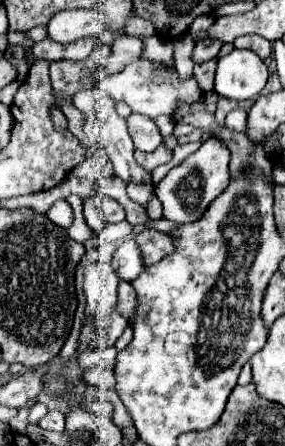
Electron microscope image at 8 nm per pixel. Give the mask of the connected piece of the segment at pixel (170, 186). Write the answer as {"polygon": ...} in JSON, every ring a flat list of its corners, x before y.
{"polygon":[[208,137,200,149,190,155,180,167,174,167,156,187,156,197,162,201,164,207,164,217,174,221,174,223,190,223,198,221,202,213,208,209,208,205,226,189,228,185,228,161,230,161,230,151,218,137]]}

